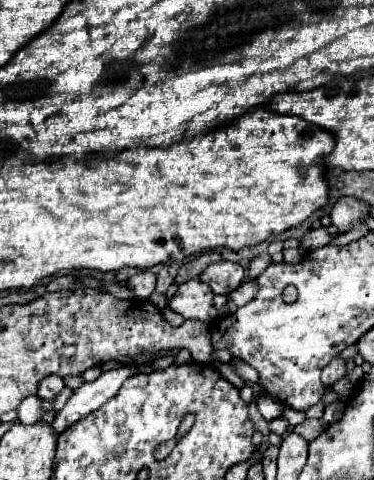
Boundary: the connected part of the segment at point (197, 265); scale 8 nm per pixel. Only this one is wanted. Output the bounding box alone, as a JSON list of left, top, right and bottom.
[176,252,222,284]

